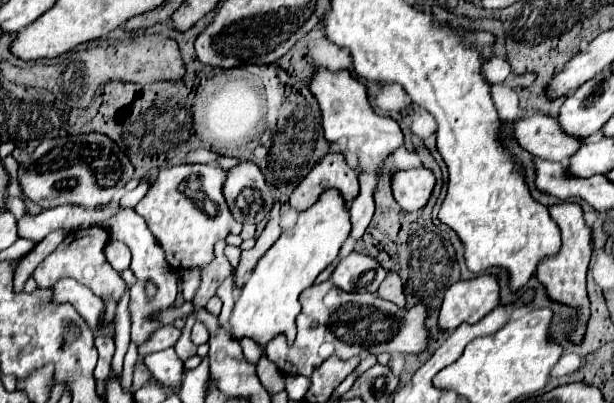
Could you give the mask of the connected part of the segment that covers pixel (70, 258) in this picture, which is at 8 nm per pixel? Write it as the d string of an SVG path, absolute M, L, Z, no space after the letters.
M90 227L90 229L82 229L82 231L70 231L64 241L56 247L54 253L50 253L34 271L34 281L38 283L40 289L48 289L52 287L52 283L56 283L58 279L64 277L72 277L78 283L90 287L98 297L108 297L112 295L114 301L118 301L122 297L122 293L126 291L126 283L122 281L120 273L114 271L110 267L110 263L106 261L104 255L104 247L108 243L108 233L102 227Z

